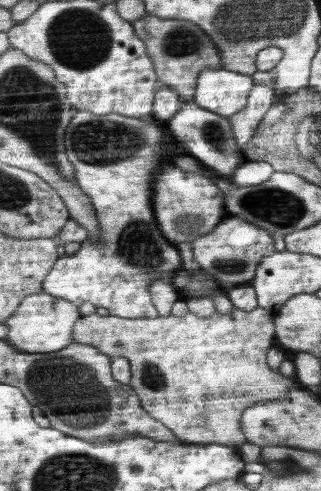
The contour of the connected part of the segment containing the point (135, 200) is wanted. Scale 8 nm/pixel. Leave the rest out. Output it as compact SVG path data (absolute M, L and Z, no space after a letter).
M79 111L70 120L66 128L66 152L75 167L75 179L79 187L91 197L91 204L96 208L99 217L99 229L103 240L103 258L85 258L86 242L81 243L80 249L72 255L58 258L43 281L43 292L73 302L81 306L85 300L97 307L107 308L110 315L123 318L155 318L157 308L151 300L149 285L151 281L163 280L169 273L182 266L181 256L177 247L171 246L157 224L154 208L151 206L153 198L153 184L155 184L155 170L163 163L171 164L166 156L165 132L161 130L163 124L159 122L145 122L147 118L123 116L109 113L99 116L91 111Z

